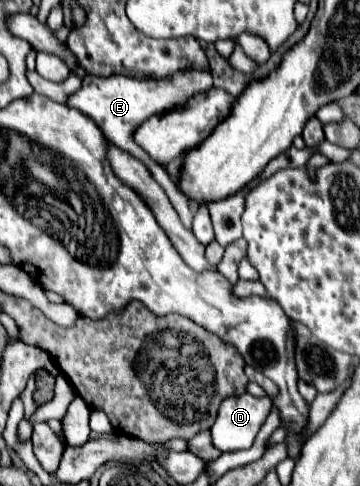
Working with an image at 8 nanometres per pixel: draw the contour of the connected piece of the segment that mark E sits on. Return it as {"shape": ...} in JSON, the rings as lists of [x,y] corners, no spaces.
{"shape":[[[184,68],[184,70],[178,70],[162,80],[148,80],[148,78],[132,78],[132,76],[94,76],[94,74],[86,74],[84,80],[82,80],[82,88],[78,92],[74,92],[74,96],[70,96],[68,100],[68,106],[70,108],[78,108],[82,114],[86,114],[88,118],[92,118],[98,128],[104,132],[104,136],[114,142],[118,148],[130,152],[132,156],[136,158],[142,158],[142,162],[150,168],[152,176],[158,180],[158,184],[166,190],[174,210],[178,212],[182,224],[190,230],[192,228],[192,210],[190,210],[190,204],[186,200],[186,196],[182,196],[176,188],[176,184],[172,182],[172,178],[168,176],[168,172],[152,162],[132,140],[132,134],[134,130],[144,122],[148,120],[152,114],[162,114],[162,112],[168,112],[172,108],[178,108],[182,106],[188,98],[192,98],[194,94],[198,92],[206,92],[212,88],[212,72],[210,68]]]}

